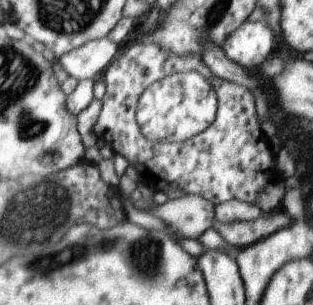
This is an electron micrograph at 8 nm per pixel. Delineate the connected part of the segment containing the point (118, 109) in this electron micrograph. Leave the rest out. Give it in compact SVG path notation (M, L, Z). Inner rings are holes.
M148 38L129 46L105 69L105 92L93 134L135 168L139 186L146 192L161 191L167 200L195 195L213 206L228 200L257 204L257 194L271 182L273 154L255 120L253 94L247 88L239 88L236 83L214 75L195 54L175 56L161 50ZM187 71L197 72L216 90L216 118L207 129L185 142L153 142L153 139L145 138L137 122L137 102L141 93L153 82Z

